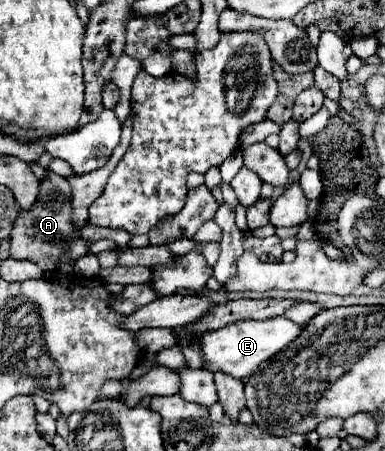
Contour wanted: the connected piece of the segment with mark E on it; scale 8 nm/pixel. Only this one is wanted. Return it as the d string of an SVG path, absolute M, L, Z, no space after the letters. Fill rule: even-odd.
M273 317L265 321L235 321L221 329L207 331L199 337L203 367L211 373L219 371L235 379L247 379L263 361L289 345L289 341L293 341L297 333L301 333L301 327L305 325L297 325L285 317Z

